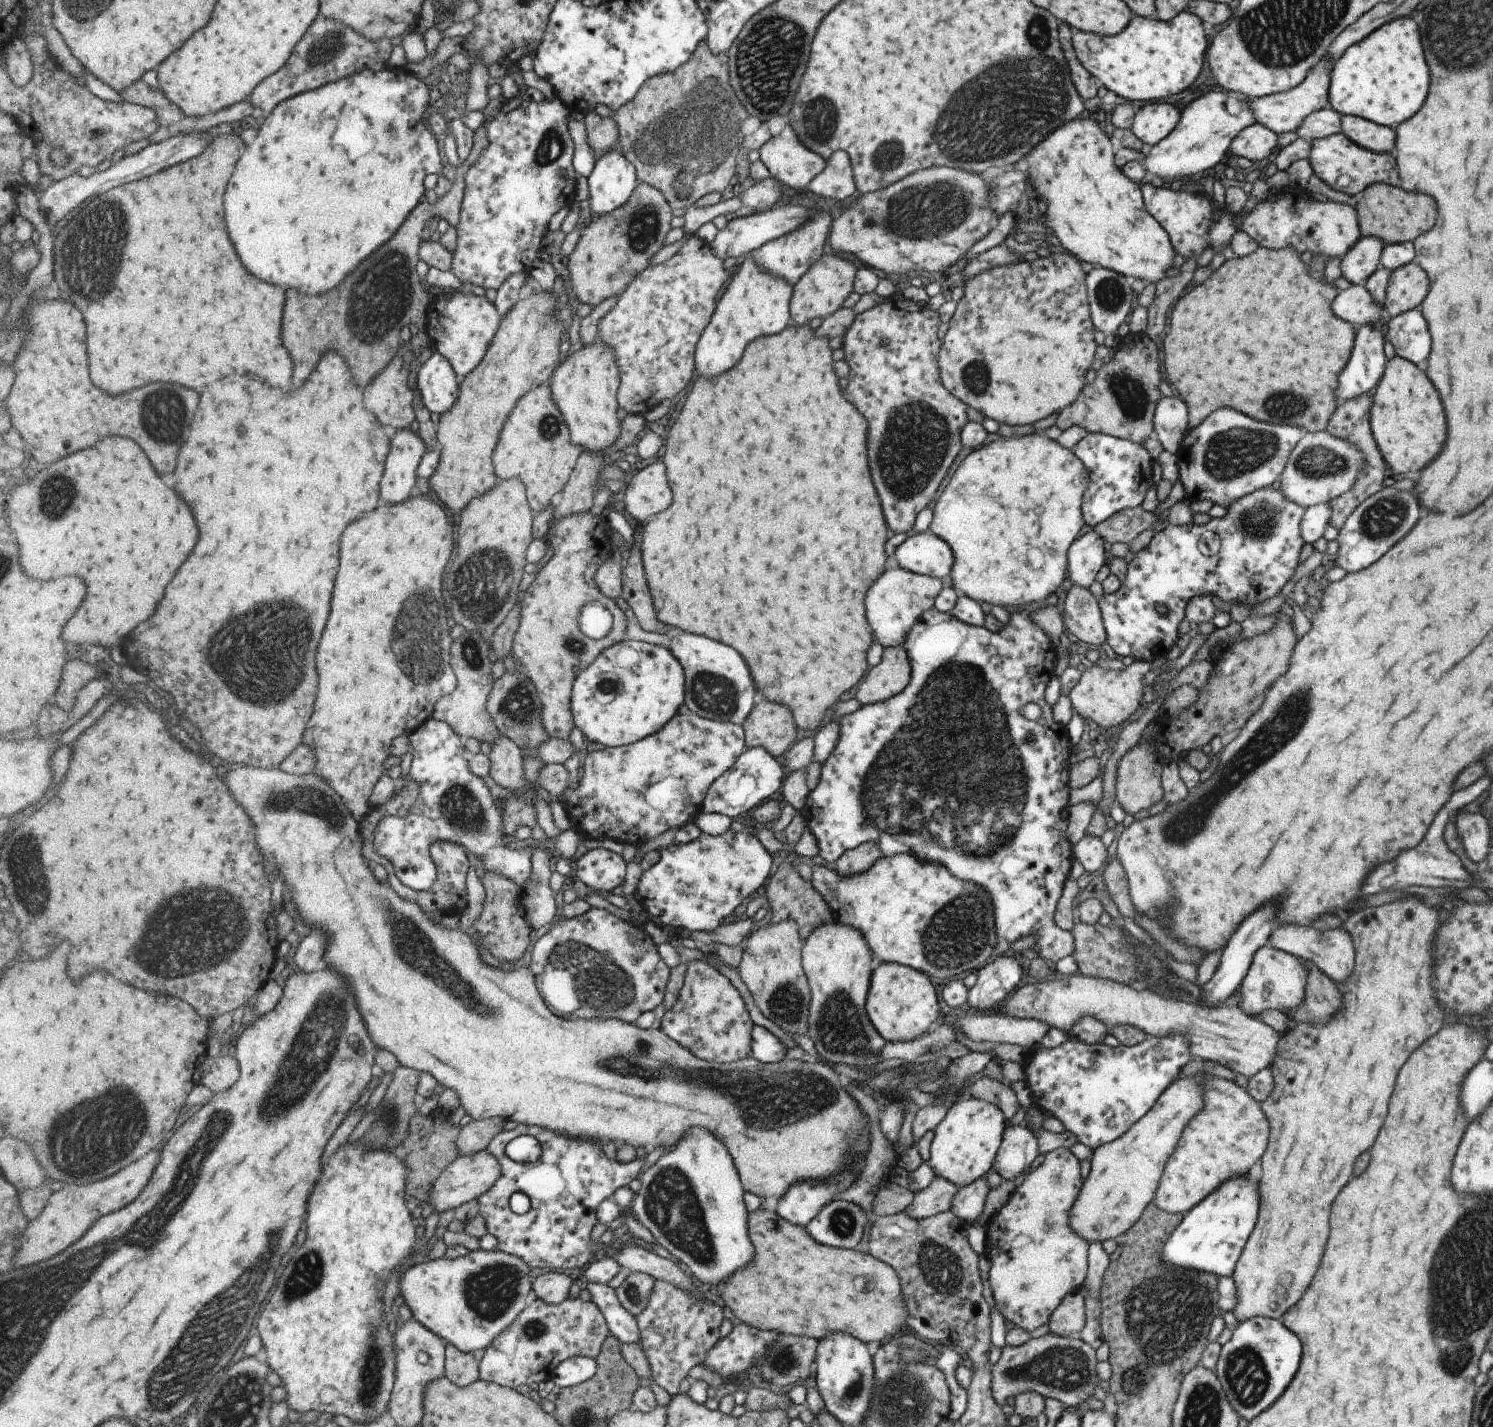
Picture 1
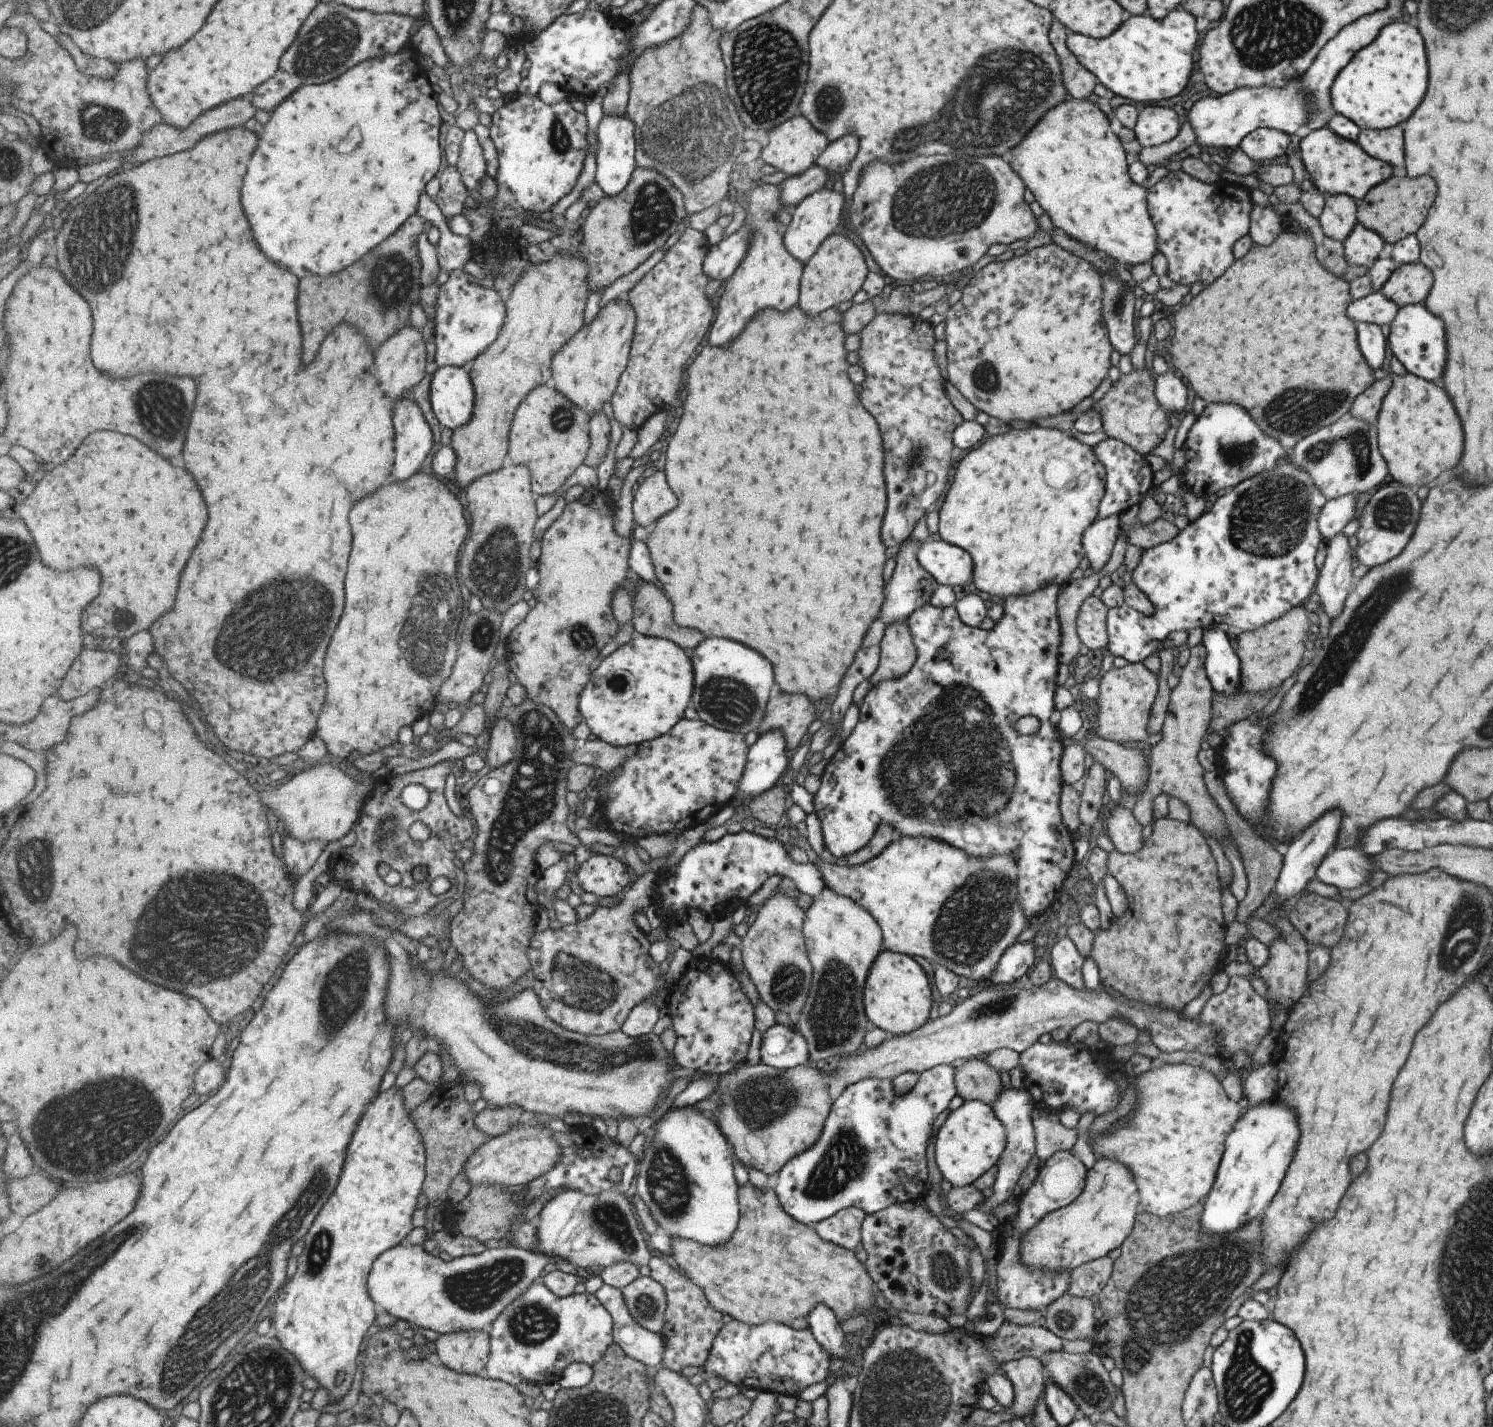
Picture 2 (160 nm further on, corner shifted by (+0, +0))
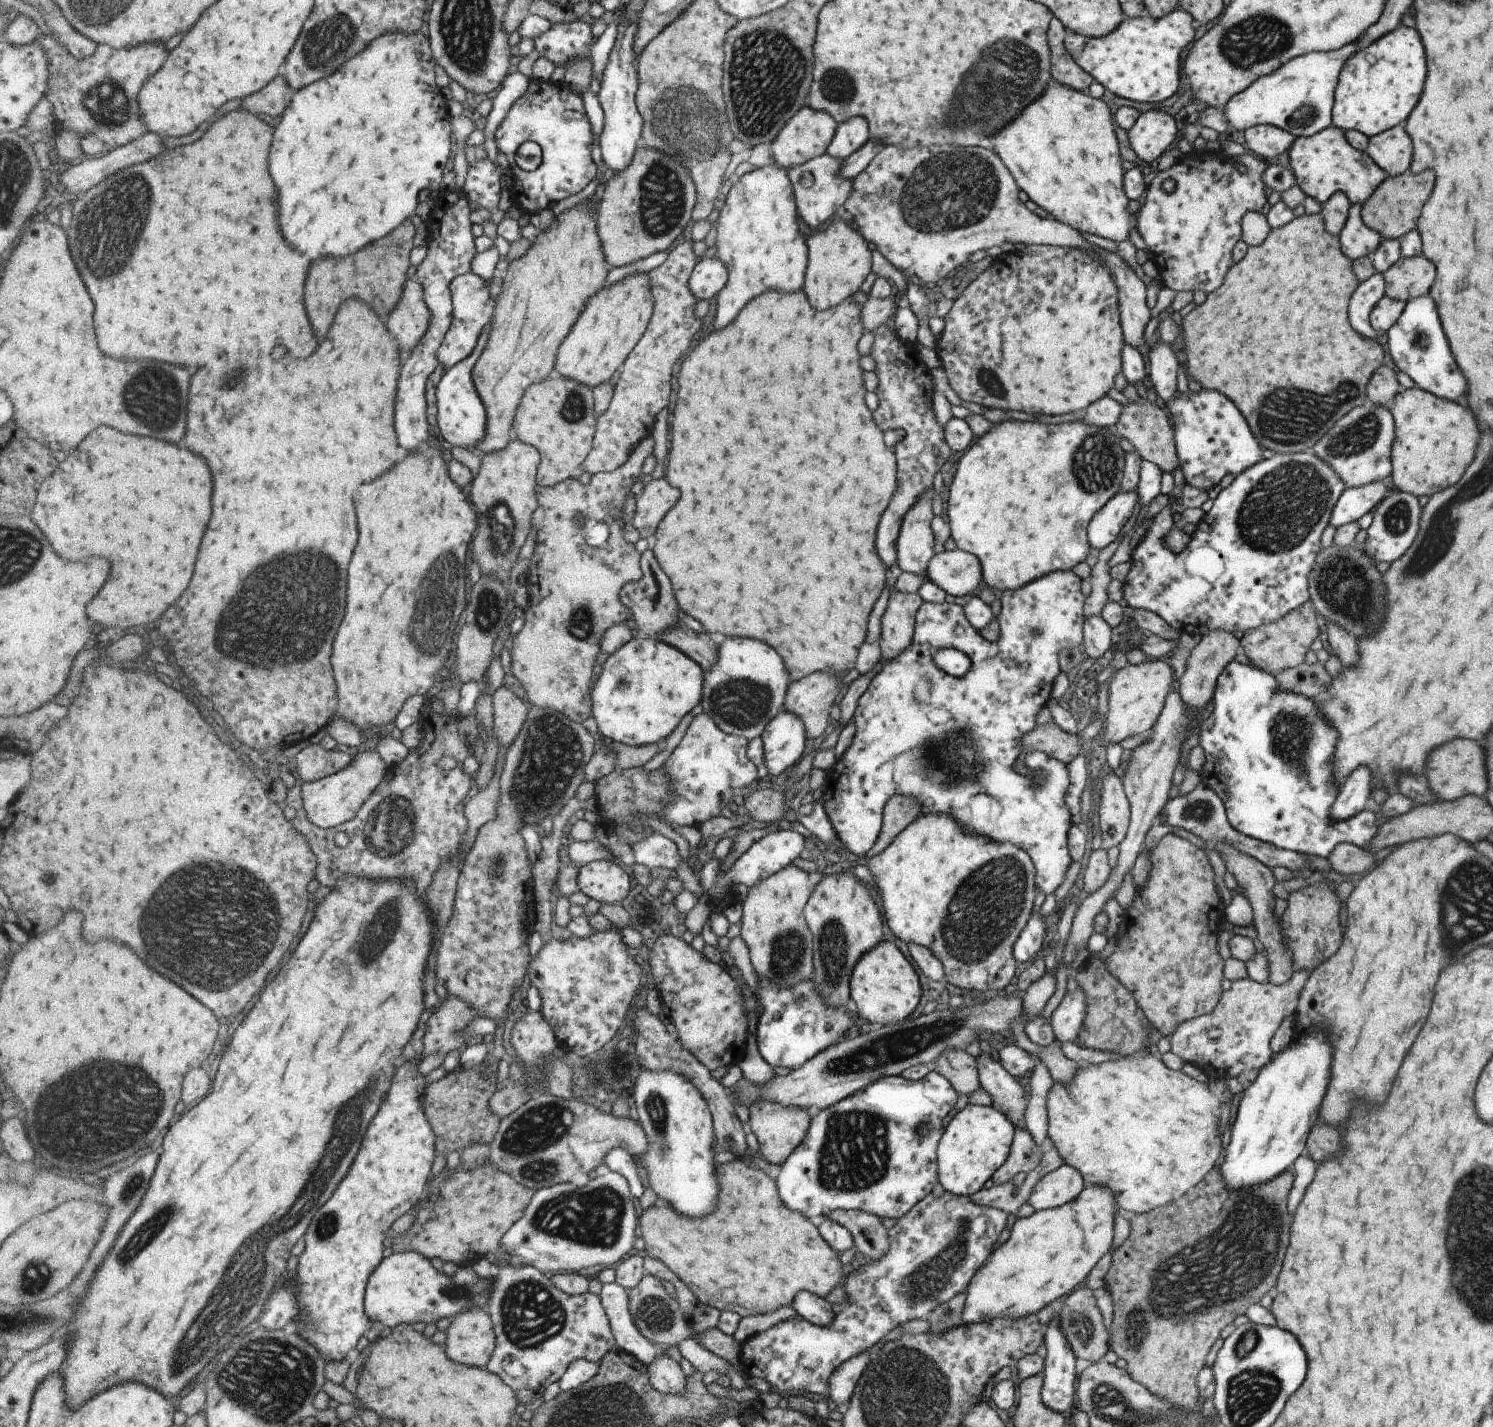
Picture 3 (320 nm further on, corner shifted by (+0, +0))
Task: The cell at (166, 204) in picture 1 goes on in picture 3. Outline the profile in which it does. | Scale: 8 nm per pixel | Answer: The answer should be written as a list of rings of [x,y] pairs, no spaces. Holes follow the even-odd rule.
[[[245,108],[235,109],[227,118],[219,122],[213,132],[207,132],[203,140],[189,148],[169,149],[161,156],[149,160],[149,164],[131,166],[121,170],[91,188],[87,193],[78,197],[72,210],[71,224],[67,228],[69,244],[73,248],[73,258],[93,292],[93,300],[97,300],[97,334],[101,340],[101,350],[113,358],[127,358],[127,360],[163,360],[181,366],[203,366],[221,350],[233,350],[237,344],[243,344],[247,338],[253,338],[257,332],[277,332],[279,344],[287,346],[289,356],[303,358],[311,356],[317,350],[317,340],[309,322],[309,314],[305,310],[305,282],[311,266],[311,258],[301,254],[293,248],[279,226],[279,210],[277,198],[279,190],[273,186],[273,178],[269,174],[269,150],[273,144],[273,126],[269,126],[259,118],[257,113],[251,113]]]

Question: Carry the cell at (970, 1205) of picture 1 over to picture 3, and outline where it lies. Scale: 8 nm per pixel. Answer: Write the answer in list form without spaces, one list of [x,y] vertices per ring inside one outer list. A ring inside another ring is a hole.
[[[1017,1128],[1014,1130],[1009,1155],[1005,1158],[1005,1162],[993,1172],[990,1180],[994,1185],[999,1185],[1010,1182],[1017,1172],[1029,1174],[1039,1164],[1044,1151],[1045,1149],[1037,1148],[1037,1144],[1033,1144],[1026,1129]]]

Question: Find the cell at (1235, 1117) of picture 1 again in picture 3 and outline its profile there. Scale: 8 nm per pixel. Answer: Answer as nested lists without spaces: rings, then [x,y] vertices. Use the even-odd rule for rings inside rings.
[[[1148,1052],[1138,1053],[1136,1055],[1121,1055],[1121,1058],[1115,1060],[1105,1060],[1101,1064],[1085,1064],[1083,1068],[1079,1066],[1069,1078],[1071,1082],[1061,1086],[1057,1082],[1052,1082],[1049,1092],[1047,1092],[1047,1139],[1048,1144],[1057,1146],[1055,1150],[1061,1154],[1061,1160],[1064,1164],[1075,1168],[1083,1178],[1084,1185],[1101,1184],[1113,1192],[1113,1200],[1117,1208],[1123,1208],[1134,1215],[1145,1214],[1157,1208],[1167,1207],[1177,1202],[1181,1196],[1185,1196],[1192,1188],[1195,1188],[1207,1174],[1212,1170],[1215,1160],[1220,1151],[1225,1146],[1226,1138],[1218,1132],[1218,1119],[1221,1114],[1221,1106],[1217,1097],[1212,1095],[1208,1089],[1207,1083],[1199,1082],[1190,1076],[1187,1076],[1178,1070],[1169,1070],[1163,1065],[1163,1062]]]

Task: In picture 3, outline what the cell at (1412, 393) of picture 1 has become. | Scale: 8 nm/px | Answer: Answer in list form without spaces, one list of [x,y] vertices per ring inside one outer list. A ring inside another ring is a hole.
[[[1416,386],[1397,393],[1390,406],[1394,441],[1390,450],[1393,489],[1414,497],[1431,496],[1453,486],[1469,466],[1477,444],[1477,422],[1469,408],[1445,402]]]

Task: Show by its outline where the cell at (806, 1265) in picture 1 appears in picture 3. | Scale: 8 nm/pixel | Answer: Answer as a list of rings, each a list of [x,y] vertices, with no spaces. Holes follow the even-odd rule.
[[[737,1158],[727,1162],[727,1164],[721,1164],[721,1172],[717,1172],[717,1176],[721,1176],[721,1184],[725,1184],[725,1196],[721,1196],[721,1204],[717,1206],[717,1212],[713,1212],[713,1216],[707,1216],[705,1220],[697,1220],[697,1218],[687,1218],[679,1212],[675,1212],[673,1208],[669,1206],[659,1206],[657,1202],[653,1205],[653,1208],[643,1211],[640,1216],[640,1228],[639,1234],[641,1239],[646,1244],[646,1251],[653,1258],[661,1260],[671,1271],[678,1276],[681,1282],[687,1284],[689,1288],[699,1298],[700,1302],[707,1304],[708,1306],[717,1308],[721,1311],[733,1311],[743,1318],[746,1316],[762,1315],[770,1313],[777,1306],[787,1306],[791,1304],[791,1298],[797,1290],[807,1290],[822,1299],[837,1285],[839,1281],[844,1280],[844,1276],[847,1268],[842,1266],[839,1261],[838,1252],[833,1250],[825,1240],[821,1239],[821,1236],[817,1234],[816,1223],[807,1220],[805,1216],[801,1216],[799,1212],[793,1212],[792,1209],[784,1206],[783,1202],[777,1196],[777,1188],[775,1180],[771,1180],[767,1174],[758,1169],[749,1168],[747,1162]]]

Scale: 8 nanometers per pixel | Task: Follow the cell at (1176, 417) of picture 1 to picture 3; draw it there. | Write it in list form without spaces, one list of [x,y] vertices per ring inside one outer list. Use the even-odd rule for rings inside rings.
[[[1157,340],[1148,348],[1149,380],[1157,398],[1167,402],[1175,395],[1179,395],[1175,388],[1177,374],[1177,359],[1170,345]]]

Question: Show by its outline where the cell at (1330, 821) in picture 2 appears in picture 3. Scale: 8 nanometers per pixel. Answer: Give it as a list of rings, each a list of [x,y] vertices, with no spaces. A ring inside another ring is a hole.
[[[1365,766],[1355,768],[1345,778],[1345,782],[1341,784],[1339,794],[1331,806],[1331,818],[1343,820],[1343,818],[1349,818],[1349,816],[1363,810],[1363,806],[1371,794],[1371,780],[1369,778],[1371,778],[1371,772]]]

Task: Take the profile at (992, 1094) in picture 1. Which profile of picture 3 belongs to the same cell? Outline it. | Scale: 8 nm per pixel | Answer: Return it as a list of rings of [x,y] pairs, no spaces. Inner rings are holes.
[[[945,1050],[933,1063],[934,1070],[943,1076],[956,1094],[971,1094],[979,1088],[975,1058],[963,1050]]]

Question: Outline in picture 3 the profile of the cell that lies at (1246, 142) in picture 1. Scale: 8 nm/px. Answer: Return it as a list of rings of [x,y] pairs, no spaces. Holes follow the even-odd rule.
[[[1255,125],[1246,128],[1238,139],[1249,152],[1264,159],[1288,153],[1294,136],[1273,125]]]

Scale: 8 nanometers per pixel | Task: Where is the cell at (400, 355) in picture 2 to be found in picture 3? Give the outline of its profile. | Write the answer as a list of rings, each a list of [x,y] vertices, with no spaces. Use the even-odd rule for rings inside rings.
[[[418,278],[407,279],[402,297],[389,316],[389,330],[399,340],[401,350],[405,350],[404,360],[426,333],[431,315],[423,285]]]

